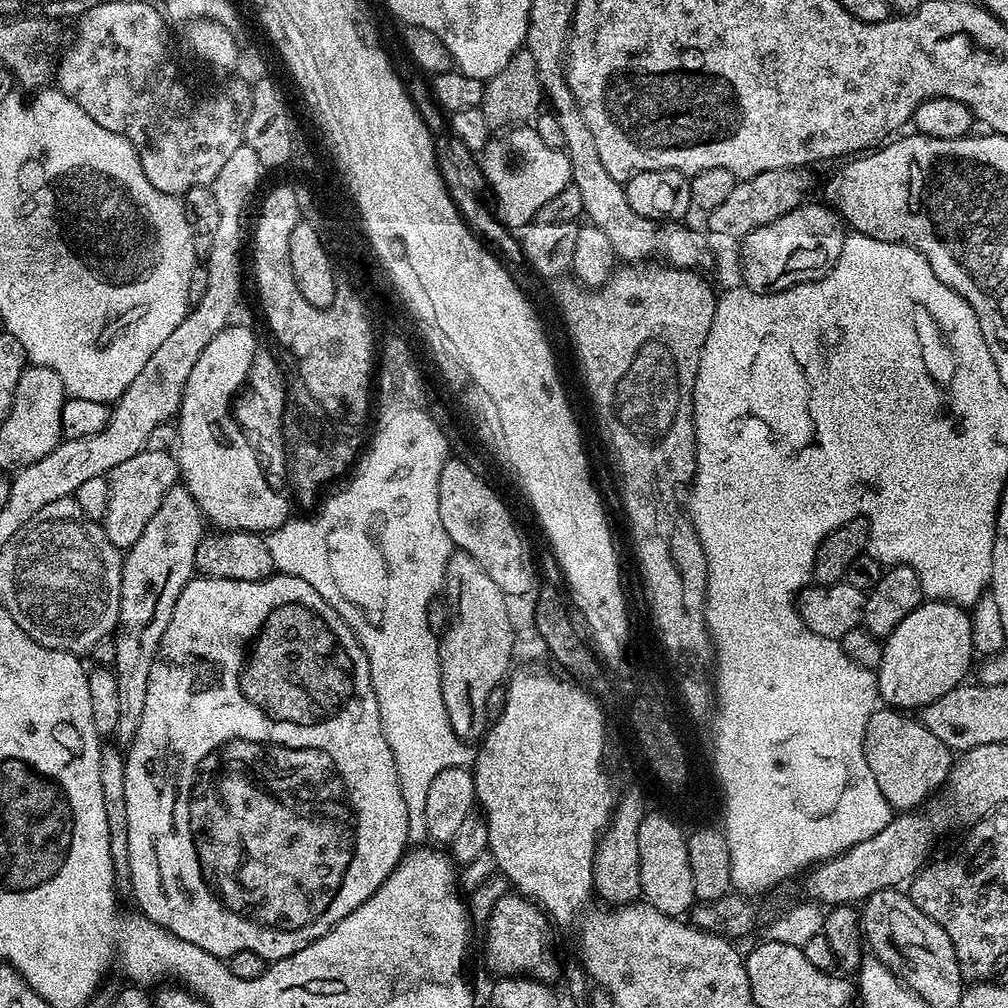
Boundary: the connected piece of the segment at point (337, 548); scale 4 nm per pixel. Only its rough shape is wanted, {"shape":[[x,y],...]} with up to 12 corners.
{"shape":[[384,428],[273,569],[369,656],[409,829],[474,752],[428,607],[454,551],[440,430]]}

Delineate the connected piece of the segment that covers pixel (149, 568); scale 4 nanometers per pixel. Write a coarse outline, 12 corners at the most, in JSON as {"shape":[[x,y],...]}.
{"shape":[[187,488],[123,553],[114,736],[131,744],[206,521]]}

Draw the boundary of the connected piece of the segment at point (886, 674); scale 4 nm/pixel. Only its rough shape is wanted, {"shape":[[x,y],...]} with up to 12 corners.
{"shape":[[920,604],[883,641],[878,696],[923,710],[965,683],[972,618]]}

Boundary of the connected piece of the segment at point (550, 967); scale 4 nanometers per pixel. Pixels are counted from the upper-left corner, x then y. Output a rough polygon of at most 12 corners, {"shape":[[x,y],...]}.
{"shape":[[504,894],[488,925],[497,977],[552,982],[549,917],[541,905]]}

